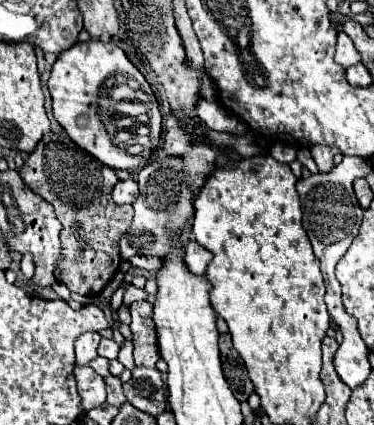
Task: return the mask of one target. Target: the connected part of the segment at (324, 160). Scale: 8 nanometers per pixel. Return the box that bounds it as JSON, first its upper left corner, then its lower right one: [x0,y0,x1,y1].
[310,144,338,172]

